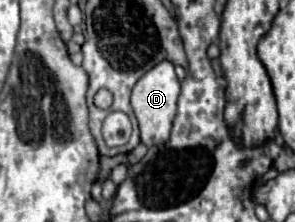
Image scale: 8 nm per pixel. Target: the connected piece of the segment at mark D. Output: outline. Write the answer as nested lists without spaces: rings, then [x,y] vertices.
[[[163,60],[157,66],[153,66],[133,86],[131,106],[133,106],[133,112],[135,112],[137,122],[139,122],[141,142],[143,144],[155,146],[155,144],[167,142],[167,138],[171,134],[171,126],[173,126],[173,120],[175,120],[175,114],[177,114],[179,92],[181,92],[181,82],[179,82],[179,78],[175,74],[175,66],[169,60]]]

